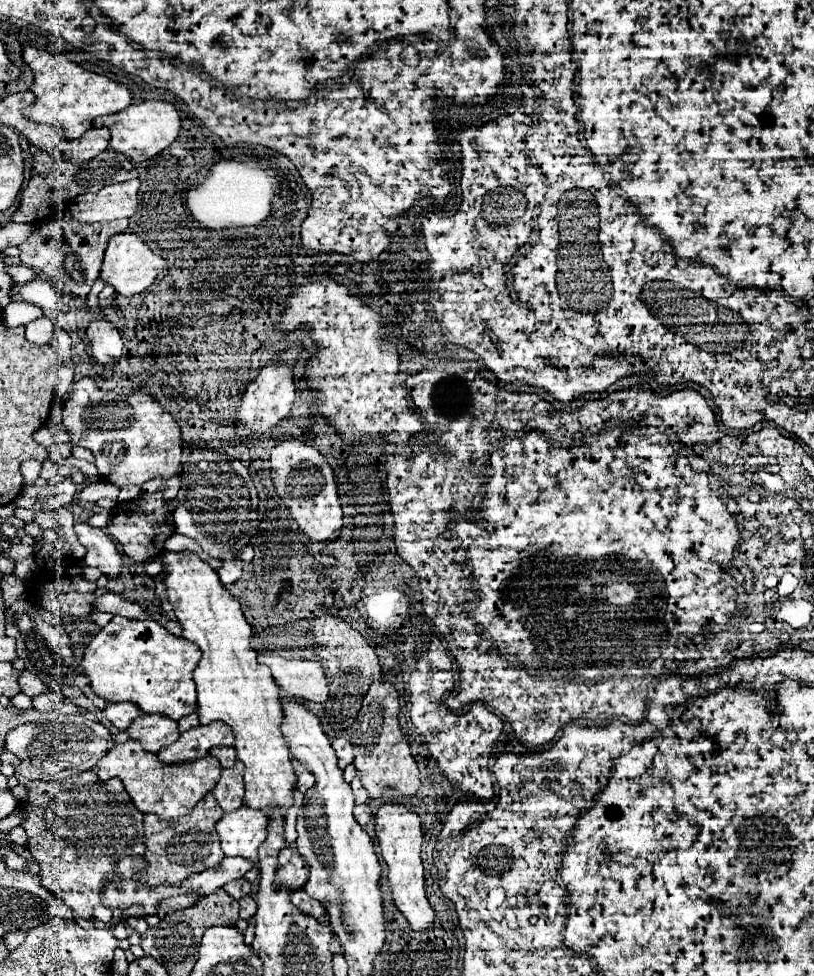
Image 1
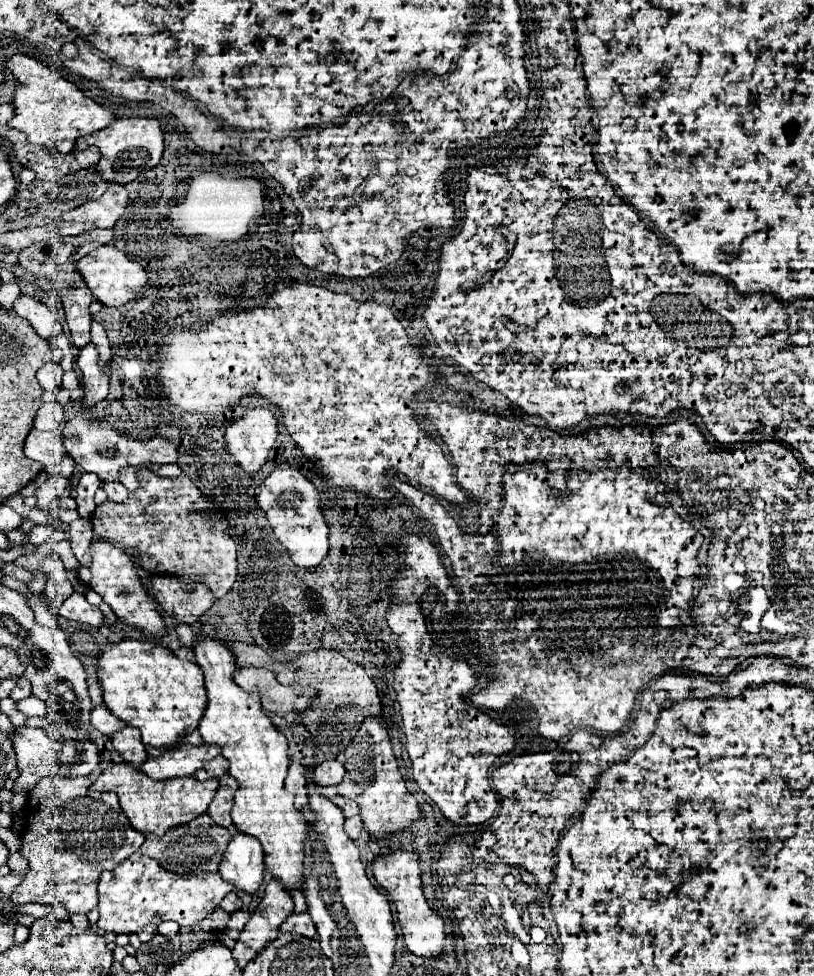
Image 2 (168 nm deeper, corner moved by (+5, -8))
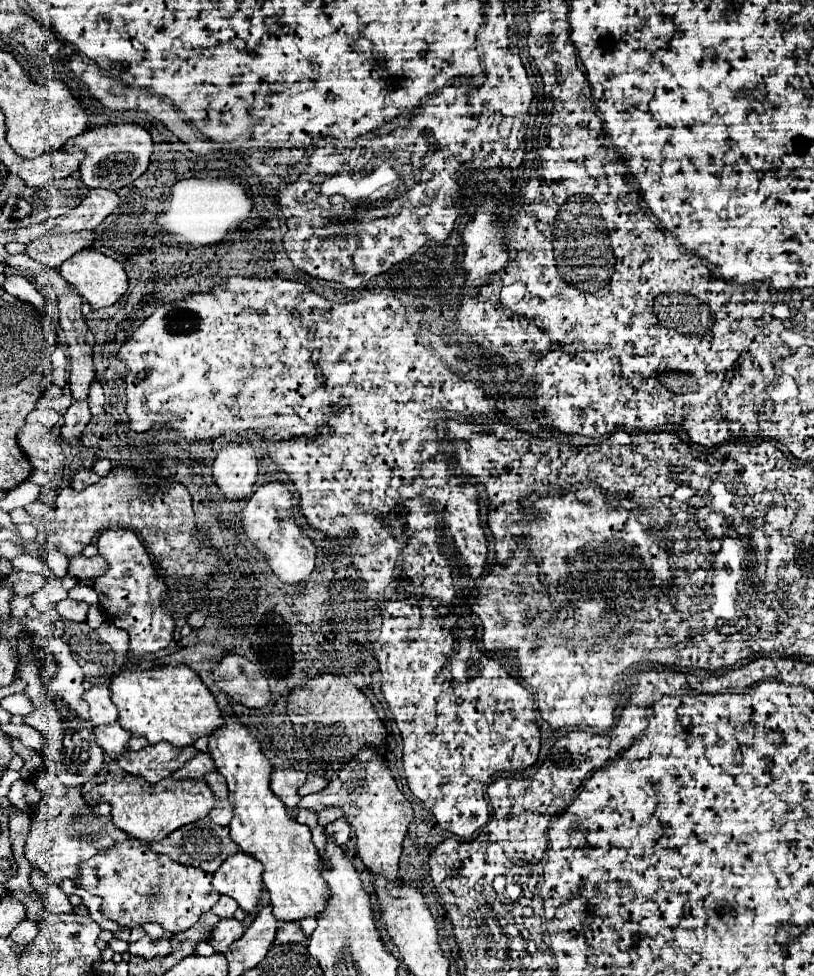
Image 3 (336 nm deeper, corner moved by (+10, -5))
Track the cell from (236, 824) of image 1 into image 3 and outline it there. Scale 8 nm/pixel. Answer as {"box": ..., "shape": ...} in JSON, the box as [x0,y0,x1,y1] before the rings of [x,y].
{"box":[211,850,261,914],"shape":[[[239,850],[221,864],[221,868],[213,874],[211,884],[219,894],[231,896],[247,914],[251,914],[261,900],[261,872],[261,862]]]}

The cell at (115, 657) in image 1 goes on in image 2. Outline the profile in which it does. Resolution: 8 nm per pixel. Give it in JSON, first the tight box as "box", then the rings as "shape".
{"box":[98,639,206,747],"shape":[[[126,639],[98,659],[98,679],[104,689],[106,707],[126,725],[138,727],[142,741],[154,747],[172,747],[184,735],[198,729],[206,709],[202,669],[192,661],[180,661],[154,641]]]}

